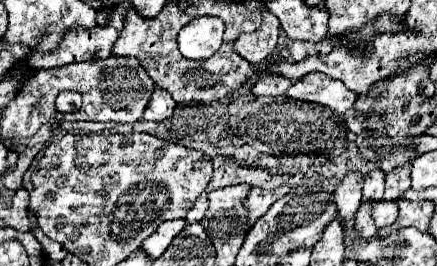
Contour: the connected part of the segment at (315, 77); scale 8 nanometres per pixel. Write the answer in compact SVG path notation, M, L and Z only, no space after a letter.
M320 72L305 75L305 79L293 83L285 95L291 99L321 103L325 107L331 107L335 113L345 113L357 99L357 95L349 91L341 81Z

